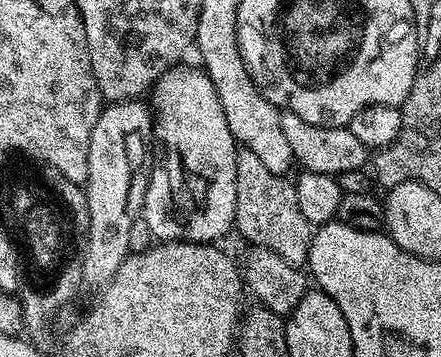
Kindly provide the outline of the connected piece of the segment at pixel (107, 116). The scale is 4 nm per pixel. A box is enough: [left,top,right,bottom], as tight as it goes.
[81,99,153,282]

